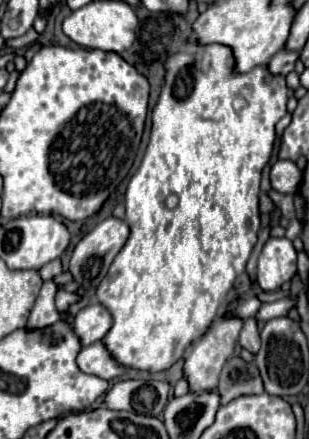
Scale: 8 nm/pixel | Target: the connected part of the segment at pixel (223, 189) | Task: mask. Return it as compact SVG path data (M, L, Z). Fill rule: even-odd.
M194 38L186 42L186 52L194 54L196 58L188 56L174 56L166 60L166 82L162 86L160 100L152 112L152 136L150 144L146 148L146 154L142 158L142 164L138 172L132 176L128 184L128 198L126 198L126 222L130 226L130 238L114 258L112 266L108 268L108 274L104 276L102 284L96 290L98 302L110 312L112 316L112 328L102 338L102 344L110 352L110 356L122 366L122 368L134 368L144 372L164 372L172 368L178 360L186 356L186 350L208 330L208 326L214 322L220 306L228 300L236 276L244 274L246 262L250 258L252 246L256 244L256 232L260 230L260 212L258 212L258 192L260 192L260 172L268 164L274 140L276 140L276 122L286 114L286 80L282 76L274 76L266 70L266 66L256 66L252 72L246 74L234 74L234 56L228 46L222 44L210 44L210 46L198 46ZM234 96L242 96L248 106L240 112L236 112L230 104Z

